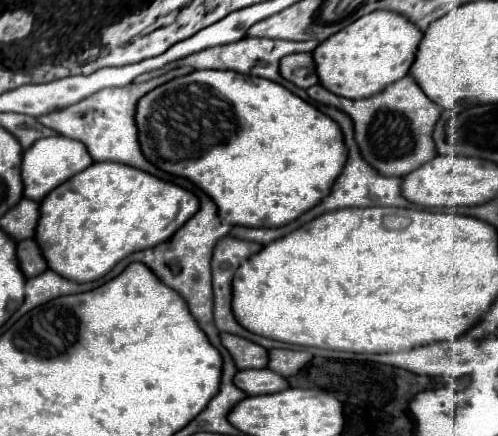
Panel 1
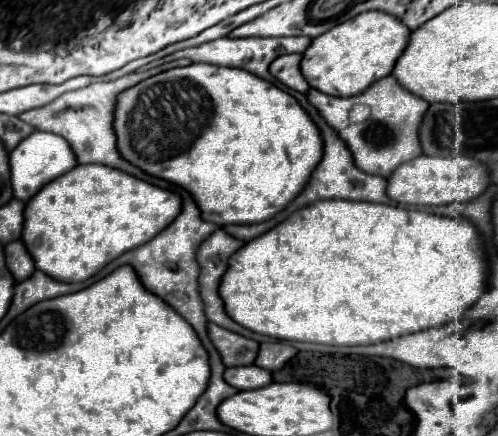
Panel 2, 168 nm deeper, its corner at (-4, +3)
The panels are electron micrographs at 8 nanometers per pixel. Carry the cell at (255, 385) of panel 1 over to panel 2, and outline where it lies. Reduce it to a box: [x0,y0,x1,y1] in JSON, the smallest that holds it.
[224,366,272,390]

